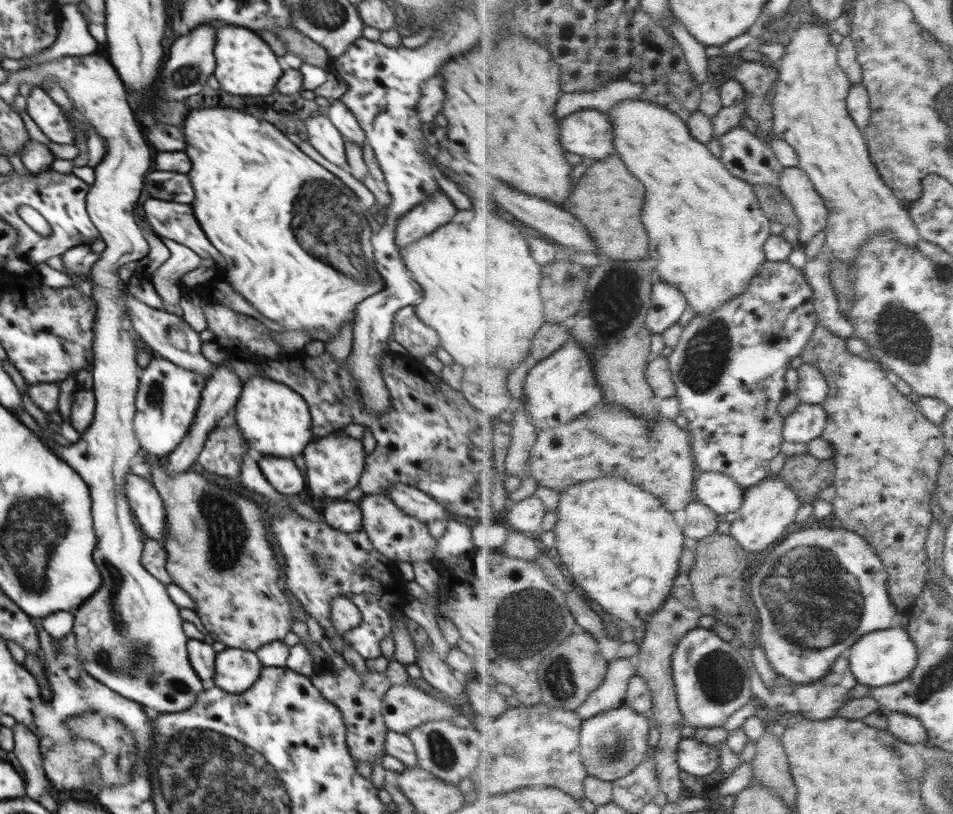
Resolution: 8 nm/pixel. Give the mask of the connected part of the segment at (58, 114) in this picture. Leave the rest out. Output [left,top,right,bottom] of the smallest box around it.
[26,87,77,144]

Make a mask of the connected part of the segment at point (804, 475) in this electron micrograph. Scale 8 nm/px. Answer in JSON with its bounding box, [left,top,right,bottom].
[781,453,837,505]

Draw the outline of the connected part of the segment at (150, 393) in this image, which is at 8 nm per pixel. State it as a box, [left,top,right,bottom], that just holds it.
[134,355,207,462]

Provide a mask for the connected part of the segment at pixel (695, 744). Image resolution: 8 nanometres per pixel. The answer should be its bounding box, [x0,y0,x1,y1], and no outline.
[679,737,722,777]

